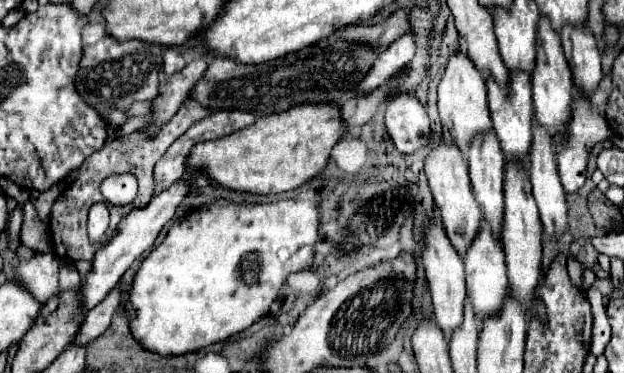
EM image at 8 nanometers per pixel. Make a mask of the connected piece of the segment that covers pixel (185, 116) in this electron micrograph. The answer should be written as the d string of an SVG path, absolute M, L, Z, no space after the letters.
M184 103L180 107L180 111L172 117L170 123L166 123L160 133L154 139L148 139L144 135L140 135L138 131L124 137L124 139L116 139L112 143L106 143L98 153L92 153L90 157L86 157L86 161L82 163L80 175L78 179L64 189L64 193L56 199L52 213L50 213L50 239L52 239L52 247L54 253L60 259L70 259L70 261L78 261L78 259L86 259L92 261L94 255L94 245L90 245L88 233L86 233L86 221L88 221L88 211L94 203L106 203L106 199L100 193L100 183L110 177L110 175L120 175L120 173L132 173L138 179L138 195L132 203L128 205L112 205L108 203L108 211L110 211L110 225L118 225L118 221L122 217L126 217L126 213L130 213L130 209L140 209L146 207L146 203L152 199L154 195L154 177L152 177L152 169L156 165L156 161L166 153L166 149L180 137L186 133L186 129L190 125L194 125L196 121L208 117L210 111L204 109L202 105L196 103Z

